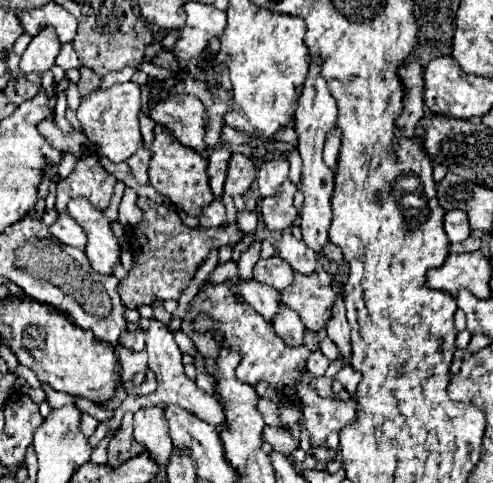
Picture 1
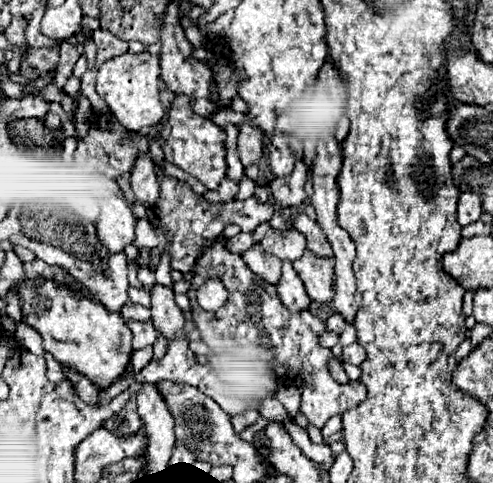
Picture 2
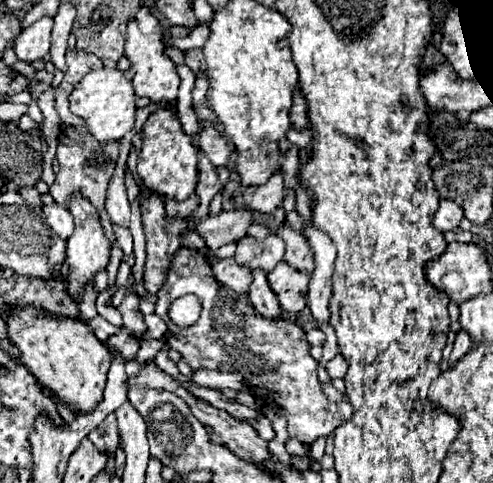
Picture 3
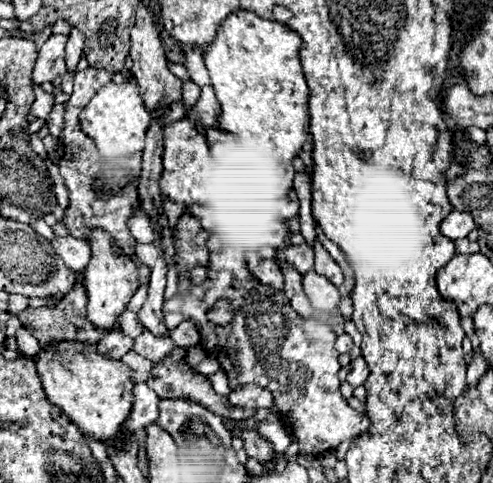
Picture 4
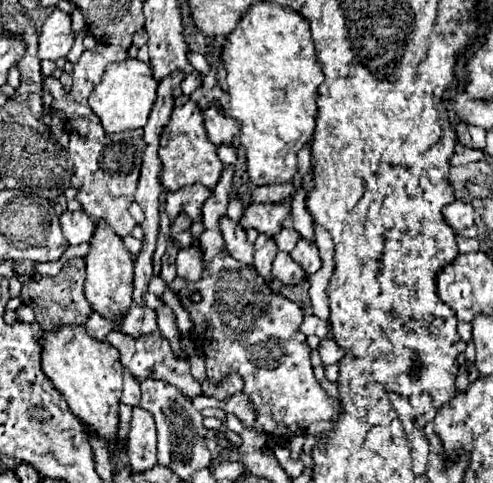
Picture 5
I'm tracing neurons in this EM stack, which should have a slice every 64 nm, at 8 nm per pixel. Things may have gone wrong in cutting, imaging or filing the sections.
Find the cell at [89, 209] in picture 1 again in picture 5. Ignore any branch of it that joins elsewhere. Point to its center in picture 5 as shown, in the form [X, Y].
[109, 272]

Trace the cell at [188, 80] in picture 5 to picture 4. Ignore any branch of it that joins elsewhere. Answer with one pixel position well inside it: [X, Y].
[178, 111]

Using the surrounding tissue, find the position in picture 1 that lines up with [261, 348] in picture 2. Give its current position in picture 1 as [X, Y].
[256, 372]

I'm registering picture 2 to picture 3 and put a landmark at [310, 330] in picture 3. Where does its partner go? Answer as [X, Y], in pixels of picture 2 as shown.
[331, 315]

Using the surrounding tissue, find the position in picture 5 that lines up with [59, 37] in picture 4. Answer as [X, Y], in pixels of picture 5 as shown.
[62, 12]

